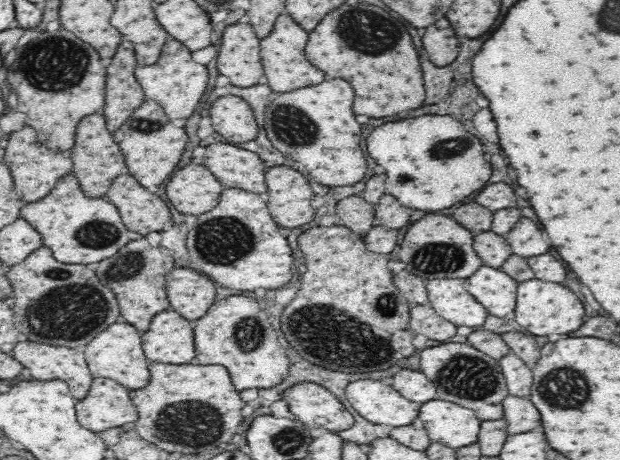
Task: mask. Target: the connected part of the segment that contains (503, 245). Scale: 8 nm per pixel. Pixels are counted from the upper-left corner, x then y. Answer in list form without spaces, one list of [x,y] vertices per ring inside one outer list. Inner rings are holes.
[[[491,230],[481,231],[477,235],[473,235],[475,243],[473,249],[481,258],[483,265],[498,268],[503,265],[510,255],[513,255],[511,246],[507,243],[504,236],[497,235]]]

